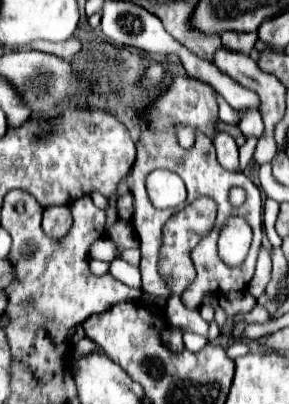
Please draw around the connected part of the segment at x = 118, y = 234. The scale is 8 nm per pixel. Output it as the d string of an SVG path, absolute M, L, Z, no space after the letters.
M118 219L112 227L108 227L106 235L108 235L110 239L114 239L118 253L122 253L124 249L132 249L132 247L136 249L136 247L138 247L138 237L134 235L132 225L126 223L124 219Z

